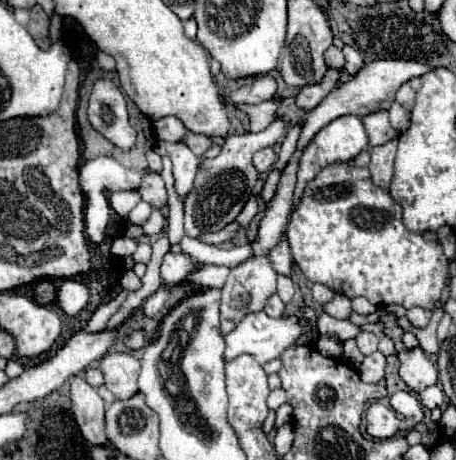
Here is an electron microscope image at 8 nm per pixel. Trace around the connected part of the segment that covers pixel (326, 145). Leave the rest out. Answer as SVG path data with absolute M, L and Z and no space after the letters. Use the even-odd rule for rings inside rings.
M356 115L338 117L338 119L334 119L332 123L328 123L326 127L322 127L322 129L314 135L314 139L304 147L304 153L302 153L302 157L300 157L300 163L298 163L298 181L296 181L294 199L292 199L294 207L300 205L302 195L304 195L304 189L306 189L306 183L310 183L324 167L334 165L334 163L348 163L348 161L352 161L360 151L364 151L366 147L368 147L368 137L366 137L362 119L356 117Z

